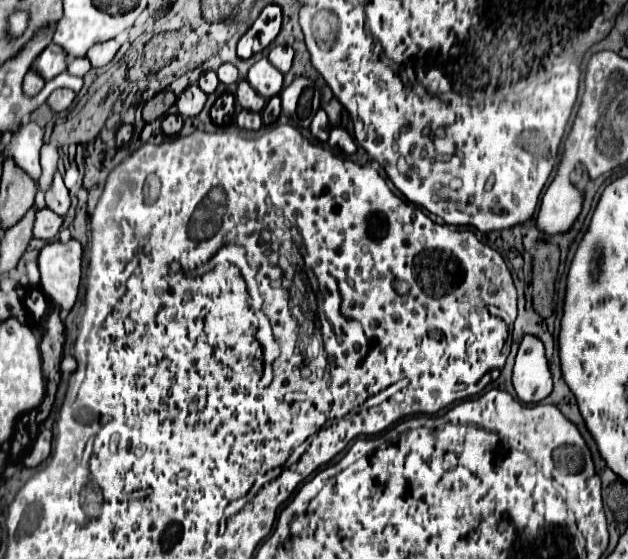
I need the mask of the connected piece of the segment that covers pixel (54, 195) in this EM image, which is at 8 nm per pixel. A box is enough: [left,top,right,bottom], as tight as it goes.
[46,174,70,216]

